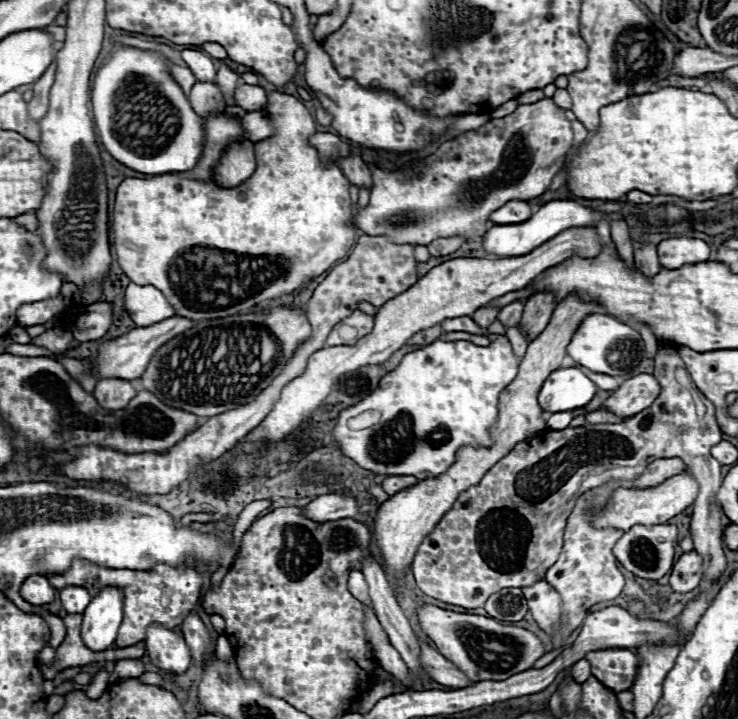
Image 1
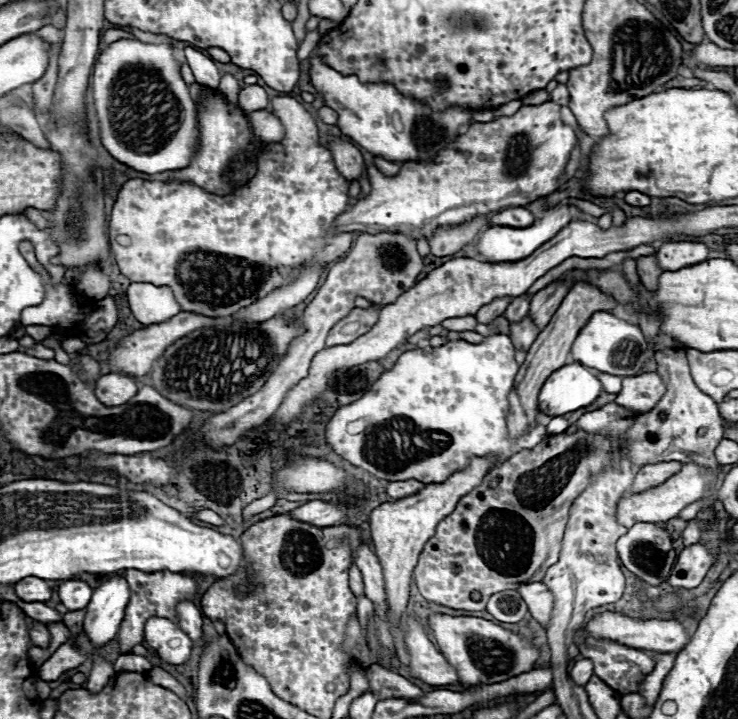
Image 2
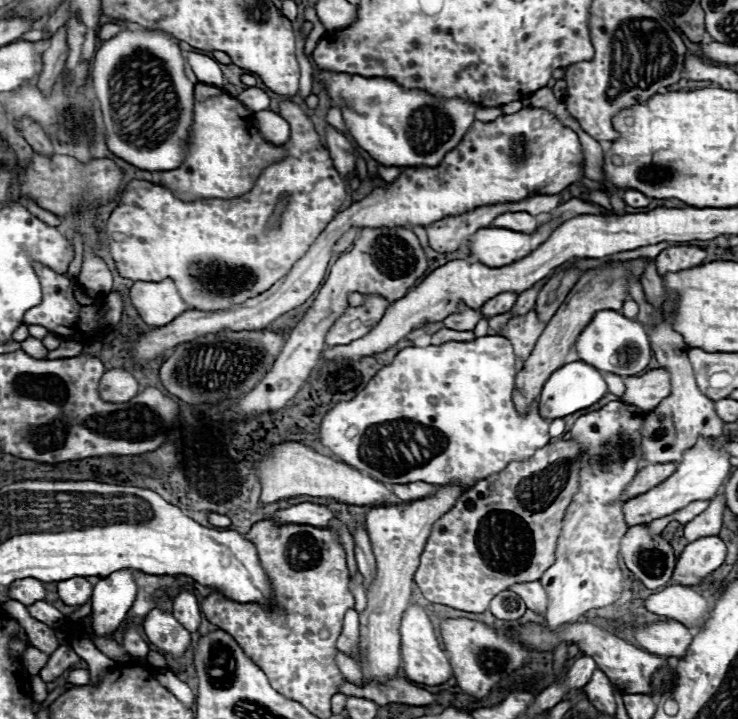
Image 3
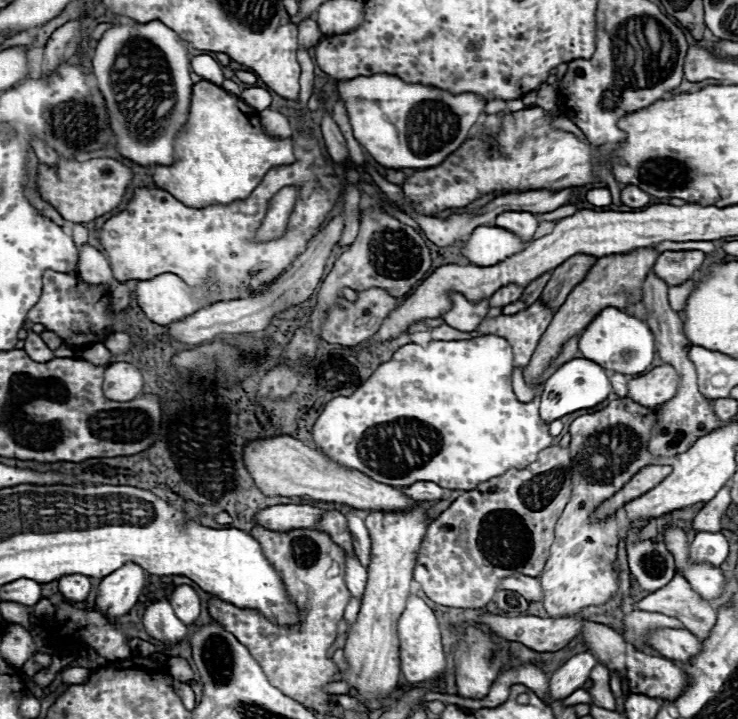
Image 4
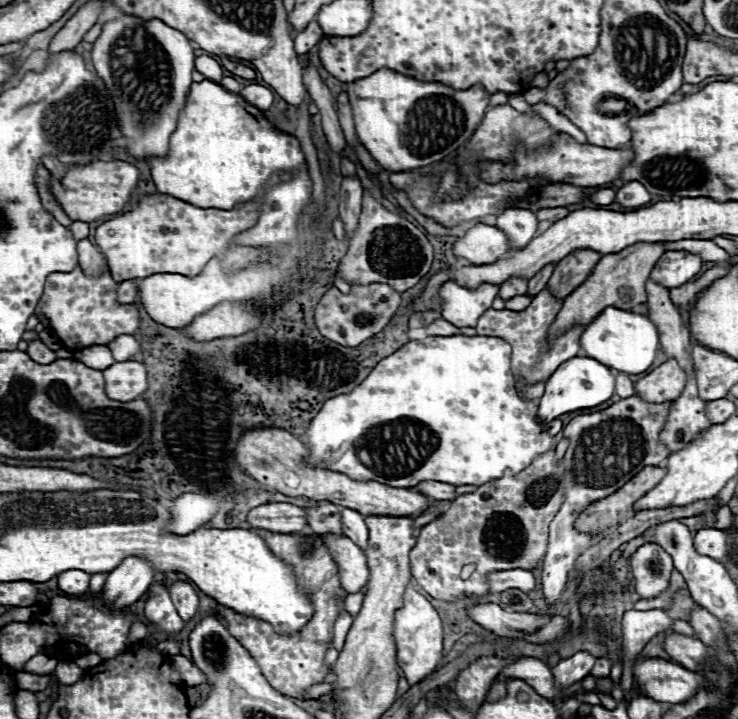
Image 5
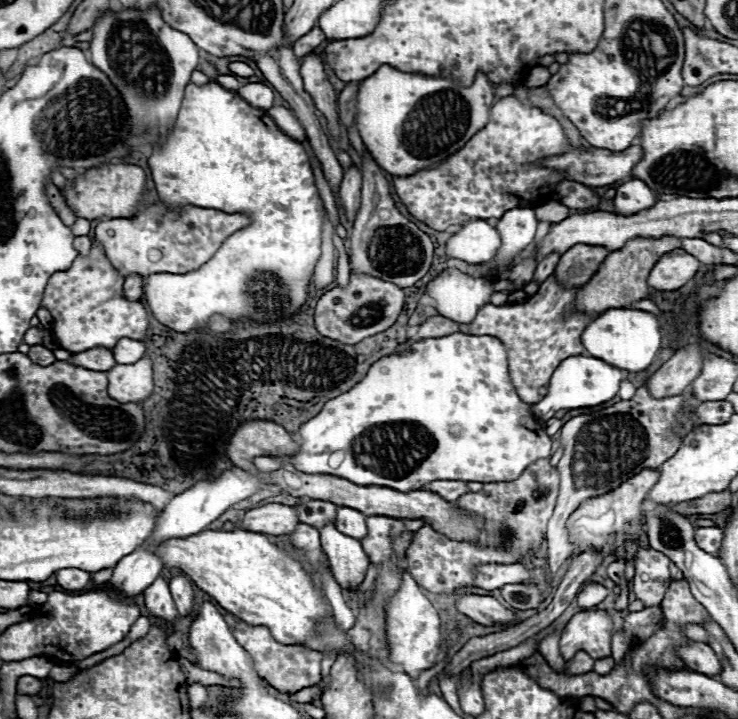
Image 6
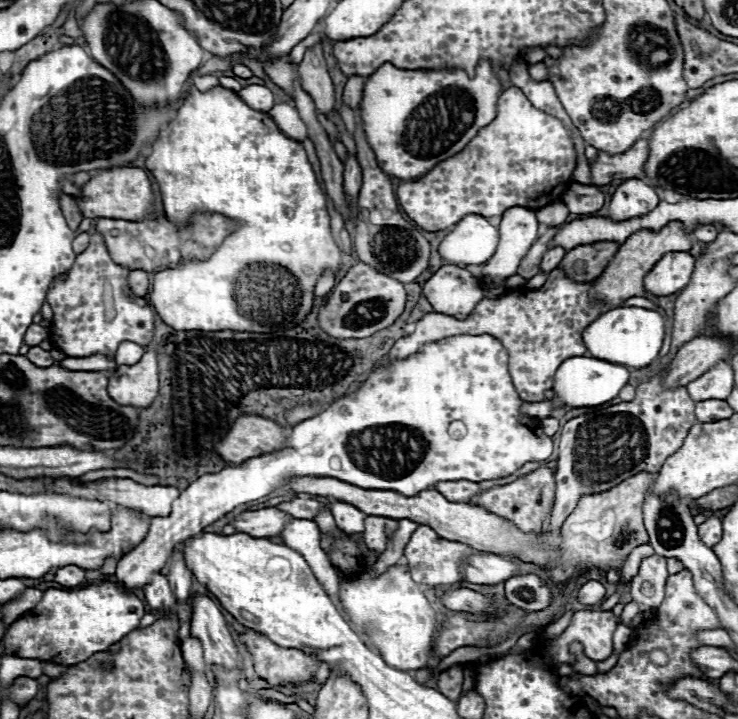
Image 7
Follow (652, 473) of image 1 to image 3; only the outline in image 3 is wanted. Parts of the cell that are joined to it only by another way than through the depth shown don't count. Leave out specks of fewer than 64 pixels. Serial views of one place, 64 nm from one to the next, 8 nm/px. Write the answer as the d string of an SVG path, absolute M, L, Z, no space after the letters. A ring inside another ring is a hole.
M668 462L668 464L650 464L646 468L642 468L636 476L634 476L634 482L630 482L630 486L622 492L622 498L620 500L630 500L634 496L640 496L644 492L648 492L650 488L658 486L660 482L664 482L670 474L674 474L676 470L676 464L674 462Z

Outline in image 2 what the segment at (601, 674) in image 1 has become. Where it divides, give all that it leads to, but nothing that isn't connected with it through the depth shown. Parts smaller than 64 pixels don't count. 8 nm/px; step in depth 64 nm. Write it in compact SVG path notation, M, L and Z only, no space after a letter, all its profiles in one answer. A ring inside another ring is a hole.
M584 628L574 632L574 644L580 648L580 654L584 658L590 658L594 662L594 674L598 674L610 688L614 688L620 694L638 692L646 674L654 670L654 658L648 656L644 650L630 648L630 646L624 646L612 640L600 640L600 638L588 636Z

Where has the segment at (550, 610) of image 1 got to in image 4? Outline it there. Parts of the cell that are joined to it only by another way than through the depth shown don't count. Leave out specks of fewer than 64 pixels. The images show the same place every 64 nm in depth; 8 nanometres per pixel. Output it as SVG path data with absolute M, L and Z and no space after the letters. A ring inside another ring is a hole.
M516 574L516 576L510 576L510 578L502 578L502 582L498 584L498 590L516 590L528 602L542 600L542 588L540 588L538 578L526 578L524 574Z

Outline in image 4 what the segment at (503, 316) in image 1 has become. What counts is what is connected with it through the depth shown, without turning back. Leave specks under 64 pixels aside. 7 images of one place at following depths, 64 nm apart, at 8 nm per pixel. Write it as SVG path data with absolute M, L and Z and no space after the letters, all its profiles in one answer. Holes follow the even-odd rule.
M550 272L542 274L542 278L536 278L534 282L530 282L530 286L526 286L526 288L524 288L522 300L526 302L526 306L534 304L534 302L540 298L540 294L542 294L542 290L544 290L544 286L546 286L546 282L548 282L548 280L550 280Z

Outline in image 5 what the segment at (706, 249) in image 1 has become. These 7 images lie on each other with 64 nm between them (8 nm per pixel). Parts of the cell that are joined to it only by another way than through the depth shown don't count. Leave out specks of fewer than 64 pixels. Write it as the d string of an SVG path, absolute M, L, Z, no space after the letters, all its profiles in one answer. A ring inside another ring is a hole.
M672 250L664 252L662 258L656 262L650 278L666 288L678 288L690 282L702 268L702 260L696 254L686 250Z

